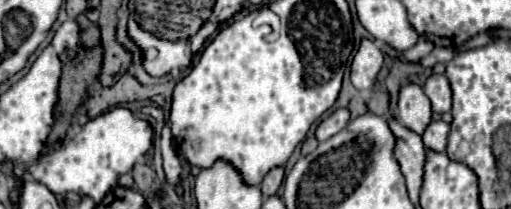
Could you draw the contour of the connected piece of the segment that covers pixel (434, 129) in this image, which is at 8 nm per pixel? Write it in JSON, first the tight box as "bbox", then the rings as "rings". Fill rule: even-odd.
{"bbox":[422,120,450,152],"rings":[[[436,120],[422,134],[424,146],[434,150],[434,152],[444,152],[448,146],[448,134],[450,134],[450,126],[444,120]]]}

